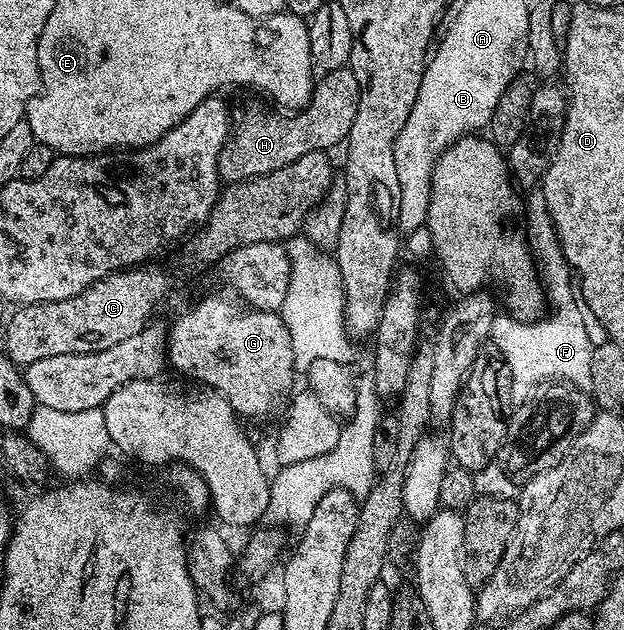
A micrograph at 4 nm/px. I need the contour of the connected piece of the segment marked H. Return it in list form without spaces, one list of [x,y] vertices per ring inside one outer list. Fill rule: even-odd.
[[[350,65],[342,66],[336,70],[326,71],[316,81],[315,89],[311,92],[311,103],[298,112],[292,113],[287,118],[278,118],[259,106],[247,106],[240,114],[233,118],[233,133],[223,145],[223,151],[219,157],[219,177],[228,183],[246,182],[248,178],[259,178],[268,174],[270,170],[276,170],[282,166],[293,164],[301,156],[309,152],[334,151],[334,146],[342,147],[347,140],[347,133],[353,128],[353,118],[357,116],[359,104],[359,85],[357,76],[351,71]]]

